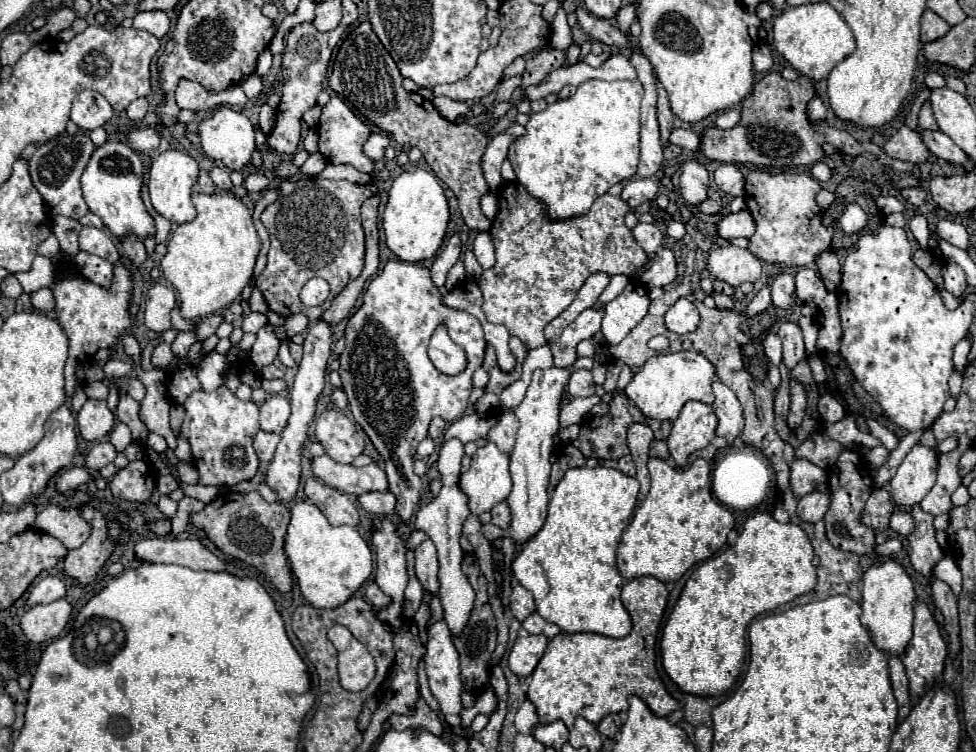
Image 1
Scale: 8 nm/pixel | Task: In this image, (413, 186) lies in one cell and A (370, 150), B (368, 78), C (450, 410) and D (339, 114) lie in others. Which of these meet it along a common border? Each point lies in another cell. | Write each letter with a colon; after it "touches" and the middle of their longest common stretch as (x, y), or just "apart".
A: apart
B: touches (437, 177)
C: touches (407, 262)
D: apart

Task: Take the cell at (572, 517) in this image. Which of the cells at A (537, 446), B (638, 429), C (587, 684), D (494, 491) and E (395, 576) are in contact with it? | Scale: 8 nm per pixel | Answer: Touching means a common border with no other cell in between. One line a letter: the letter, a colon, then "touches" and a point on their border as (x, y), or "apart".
A: touches (542, 525)
B: touches (638, 489)
C: touches (604, 634)
D: apart
E: apart

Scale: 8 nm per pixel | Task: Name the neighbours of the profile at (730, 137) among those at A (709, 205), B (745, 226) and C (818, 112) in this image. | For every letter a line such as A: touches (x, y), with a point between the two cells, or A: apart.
A: apart
B: apart
C: touches (806, 112)

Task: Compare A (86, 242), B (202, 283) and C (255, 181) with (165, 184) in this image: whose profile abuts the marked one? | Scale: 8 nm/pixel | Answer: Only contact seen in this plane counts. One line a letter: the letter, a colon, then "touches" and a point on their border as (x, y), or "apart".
A: apart
B: touches (195, 212)
C: apart

